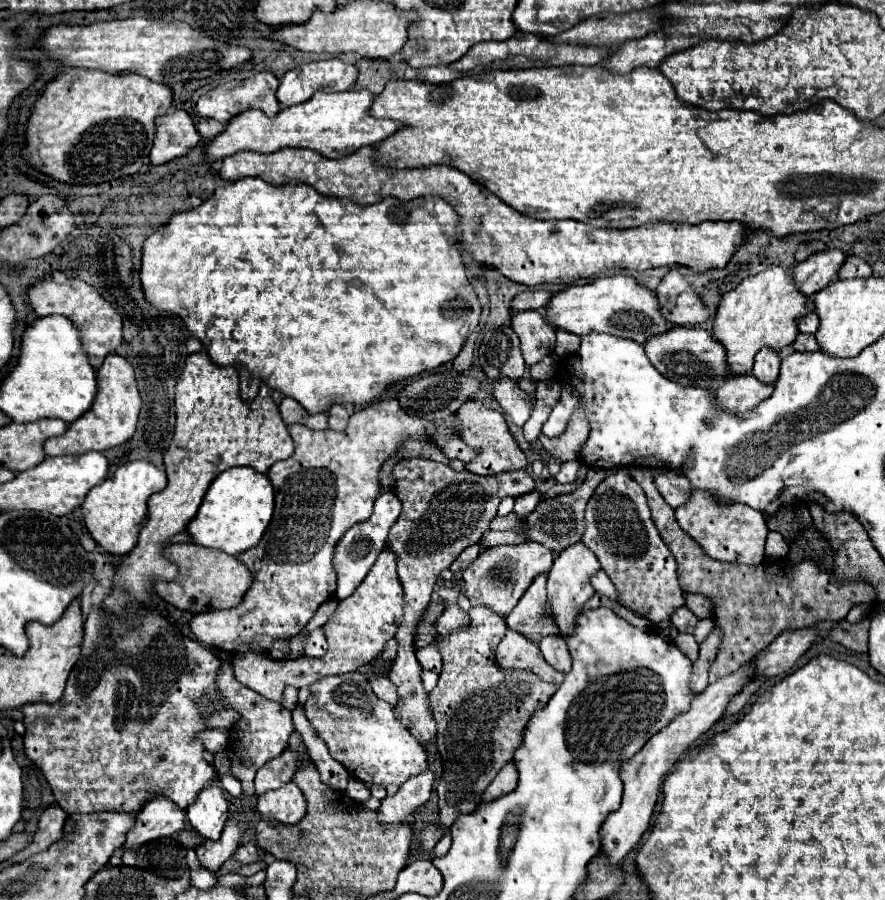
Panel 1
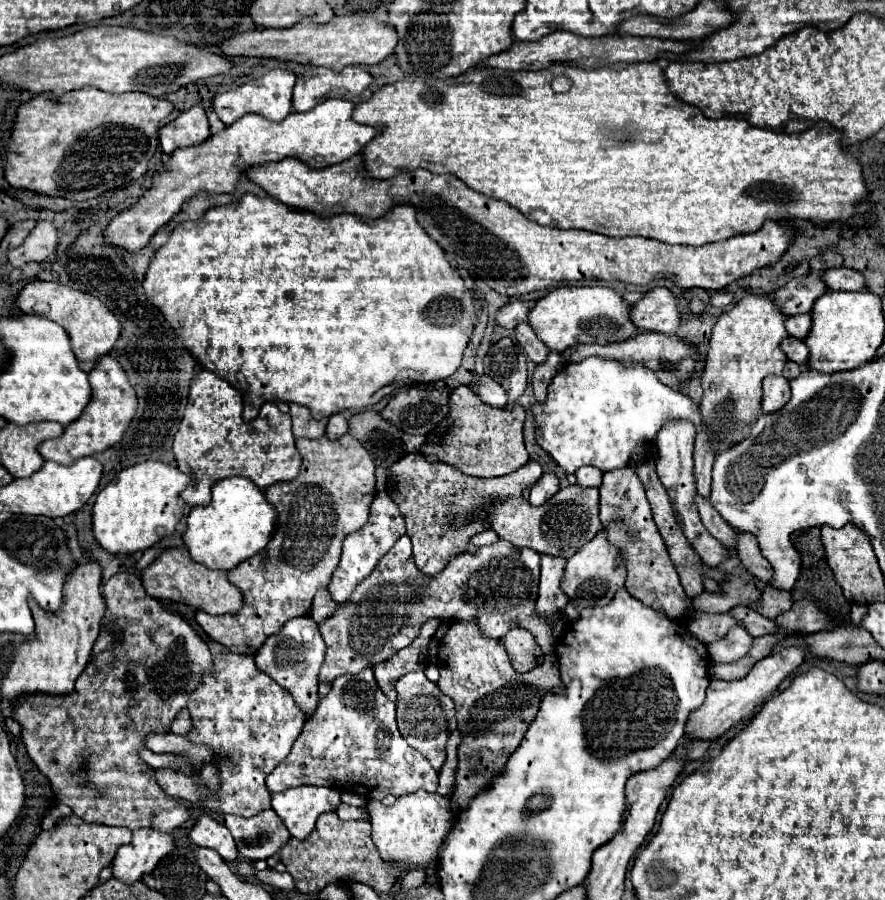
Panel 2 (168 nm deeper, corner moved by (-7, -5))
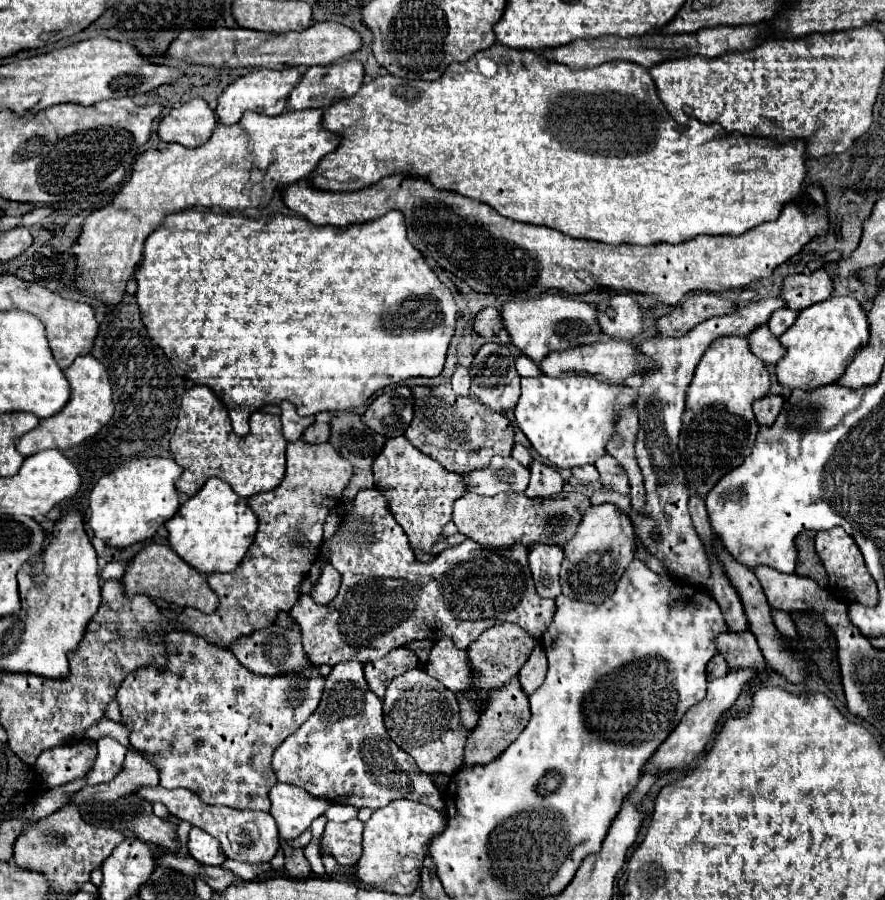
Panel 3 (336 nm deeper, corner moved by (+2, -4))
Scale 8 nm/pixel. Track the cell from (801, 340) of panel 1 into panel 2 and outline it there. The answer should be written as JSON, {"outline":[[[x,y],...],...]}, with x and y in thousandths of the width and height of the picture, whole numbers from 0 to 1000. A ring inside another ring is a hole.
{"outline":[[[889,376],[885,378],[885,391],[889,396],[889,400],[901,402],[905,409],[912,409],[912,396],[914,396],[914,387],[910,384],[907,378],[903,376]]]}

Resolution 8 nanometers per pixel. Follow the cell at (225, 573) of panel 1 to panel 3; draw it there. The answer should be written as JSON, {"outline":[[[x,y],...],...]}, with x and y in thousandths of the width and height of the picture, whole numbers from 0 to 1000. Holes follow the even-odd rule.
{"outline":[[[172,603],[163,608],[149,623],[147,630],[142,630],[142,639],[138,641],[138,650],[142,661],[154,661],[163,659],[167,663],[181,663],[190,670],[199,670],[203,674],[219,674],[228,681],[242,681],[249,666],[246,661],[237,654],[233,641],[224,637],[219,630],[215,630],[210,623],[206,623],[192,608]]]}

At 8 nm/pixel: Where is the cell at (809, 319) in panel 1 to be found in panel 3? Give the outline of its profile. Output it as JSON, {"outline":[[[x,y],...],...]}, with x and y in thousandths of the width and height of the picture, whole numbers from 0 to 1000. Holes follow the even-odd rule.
{"outline":[[[890,341],[884,343],[884,346],[877,346],[877,348],[870,352],[870,359],[868,359],[870,368],[872,368],[877,374],[881,374],[886,368],[890,368],[890,366],[897,361],[899,350],[902,350],[902,346],[890,343]]]}

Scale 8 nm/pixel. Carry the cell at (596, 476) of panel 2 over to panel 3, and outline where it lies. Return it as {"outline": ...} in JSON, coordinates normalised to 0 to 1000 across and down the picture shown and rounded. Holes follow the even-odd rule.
{"outline":[[[658,517],[658,519],[646,519],[646,530],[658,534],[658,537],[669,537],[676,532],[676,523],[671,517]]]}

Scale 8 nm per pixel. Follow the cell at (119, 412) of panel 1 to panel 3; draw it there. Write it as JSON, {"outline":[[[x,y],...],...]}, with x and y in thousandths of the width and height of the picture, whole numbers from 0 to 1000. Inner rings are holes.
{"outline":[[[93,394],[72,414],[77,417],[75,421],[81,430],[81,441],[68,459],[63,459],[61,463],[47,466],[38,479],[32,479],[25,488],[20,488],[20,501],[27,508],[41,506],[52,499],[66,499],[66,501],[81,499],[81,497],[95,492],[97,488],[106,486],[129,461],[127,428],[124,428],[118,406],[108,397]]]}

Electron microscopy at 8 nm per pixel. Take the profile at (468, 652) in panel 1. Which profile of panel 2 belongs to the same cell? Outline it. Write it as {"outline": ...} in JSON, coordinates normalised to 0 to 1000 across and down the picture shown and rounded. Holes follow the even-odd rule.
{"outline":[[[514,691],[505,700],[496,718],[494,740],[498,747],[494,760],[501,771],[512,776],[519,811],[523,813],[523,824],[516,836],[519,853],[512,889],[519,898],[525,898],[530,889],[548,878],[568,856],[568,849],[582,836],[598,804],[605,800],[614,771],[618,767],[636,769],[636,760],[627,729],[618,729],[614,740],[586,749],[577,740],[568,716],[544,707],[537,691]]]}

